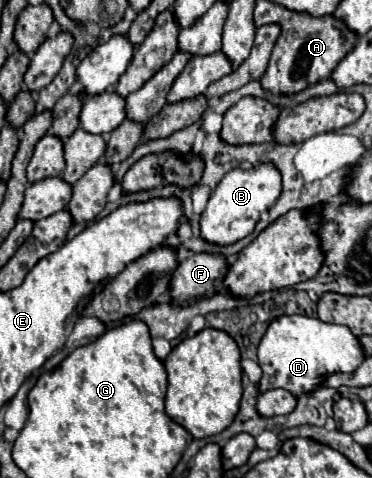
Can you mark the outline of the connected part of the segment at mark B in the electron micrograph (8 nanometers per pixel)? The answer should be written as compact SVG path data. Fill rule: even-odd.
M258 164L250 170L234 168L230 170L214 188L206 210L202 212L200 228L202 228L202 238L212 242L212 244L234 244L242 240L244 236L252 234L256 222L260 220L260 214L266 212L280 196L280 172L274 164Z

